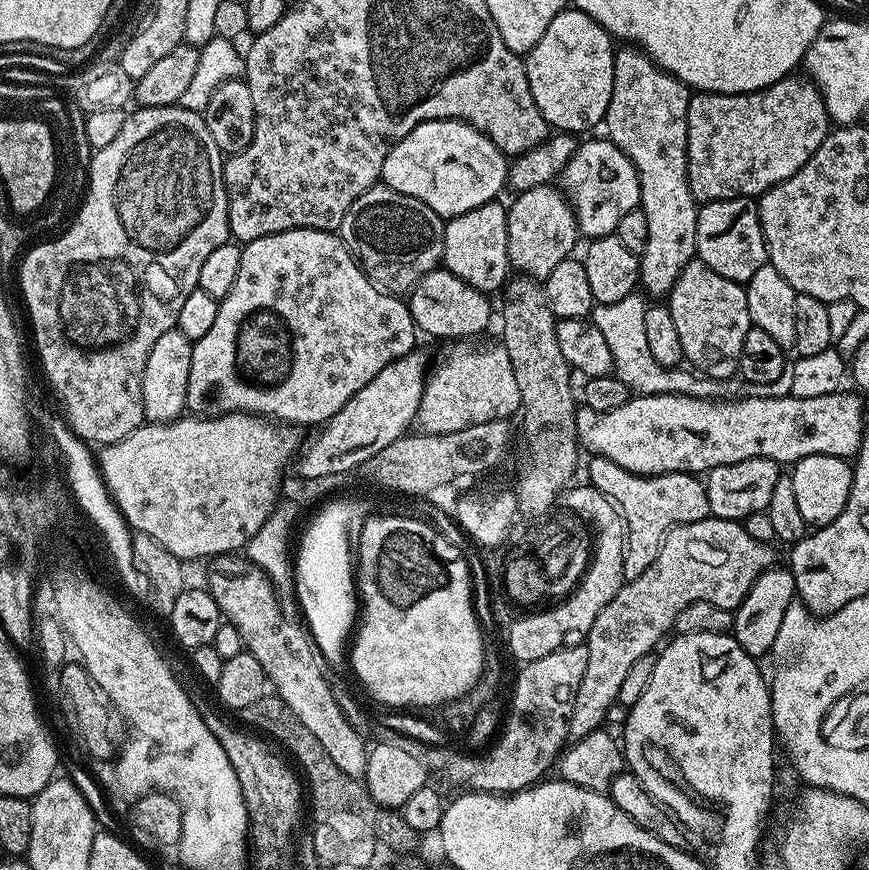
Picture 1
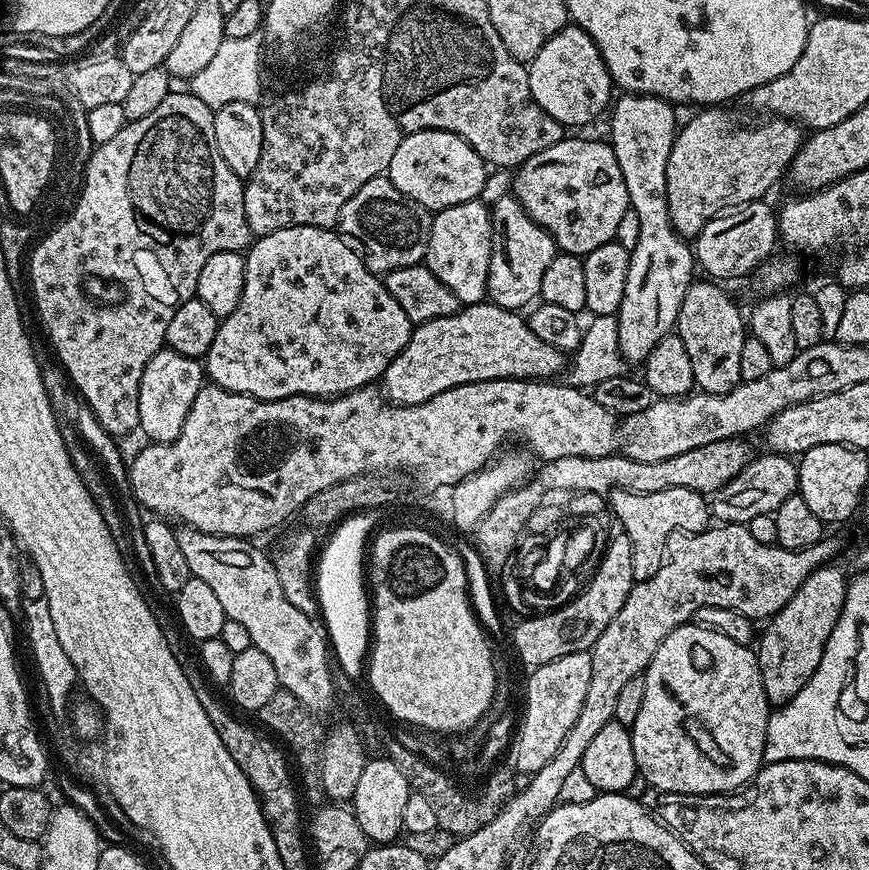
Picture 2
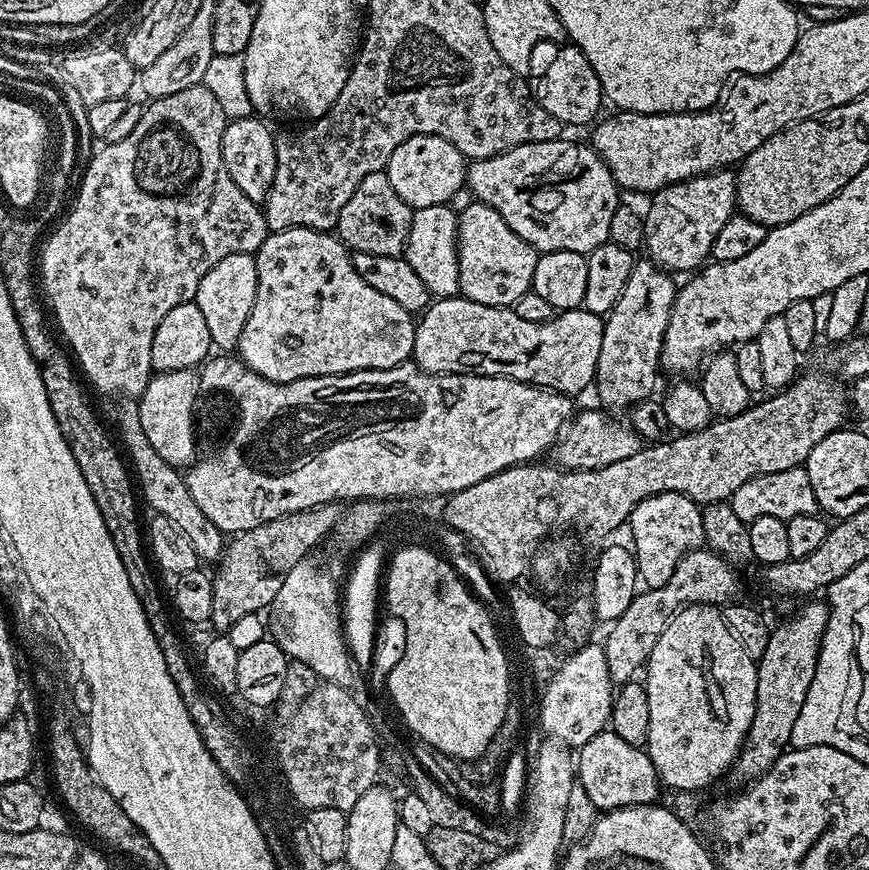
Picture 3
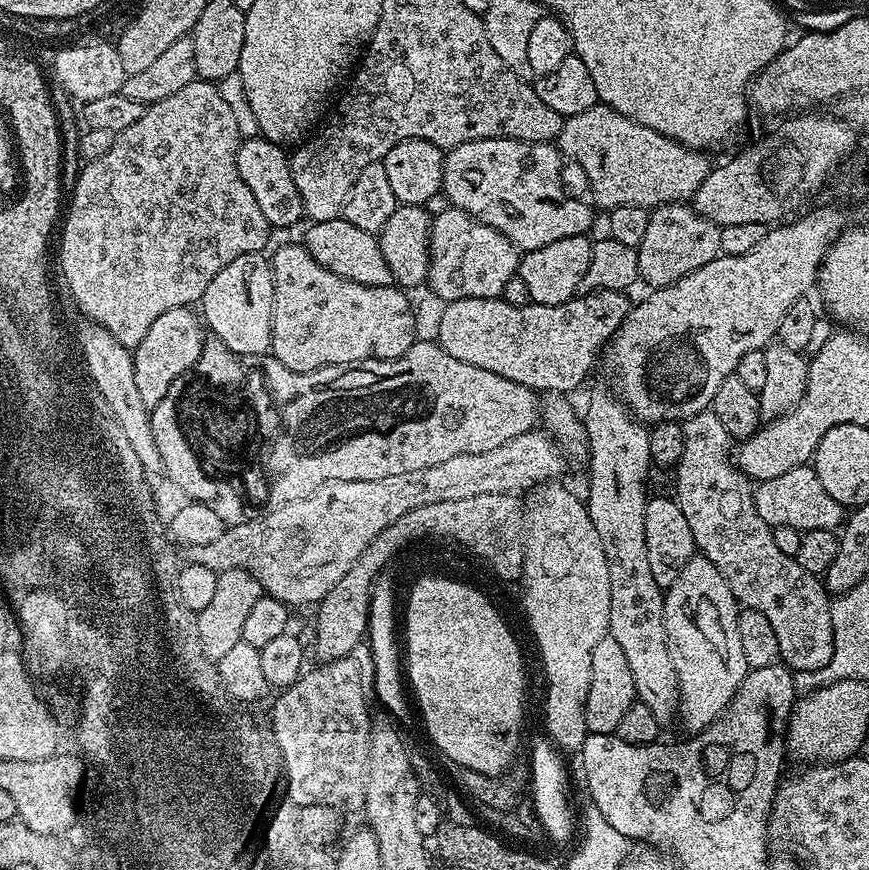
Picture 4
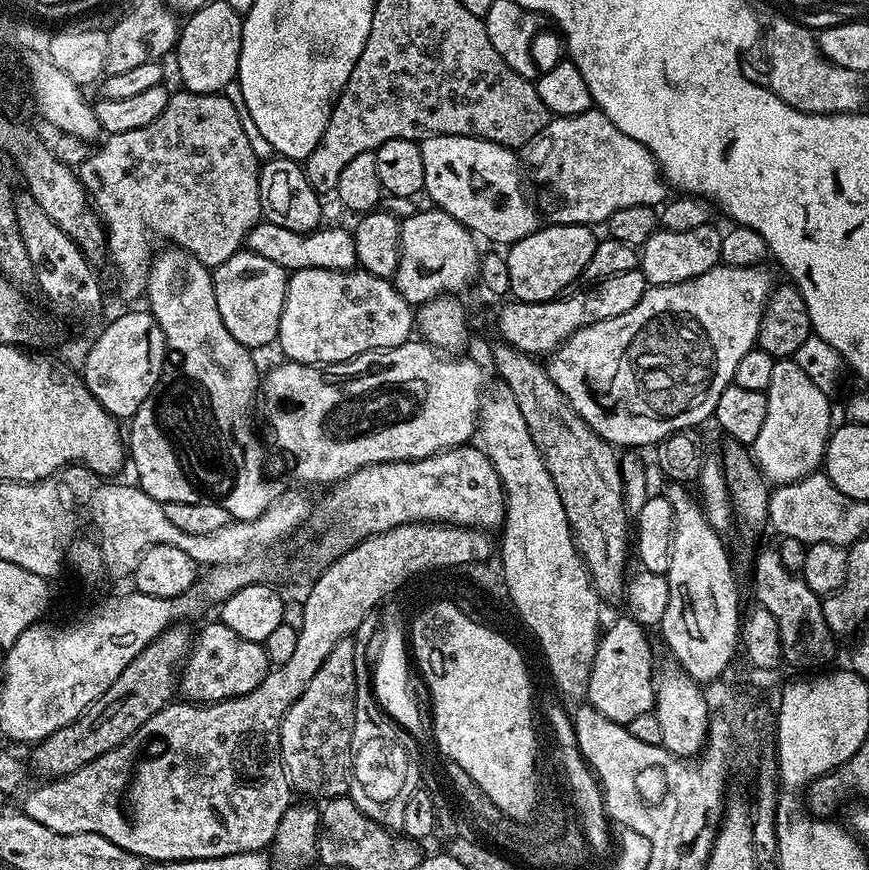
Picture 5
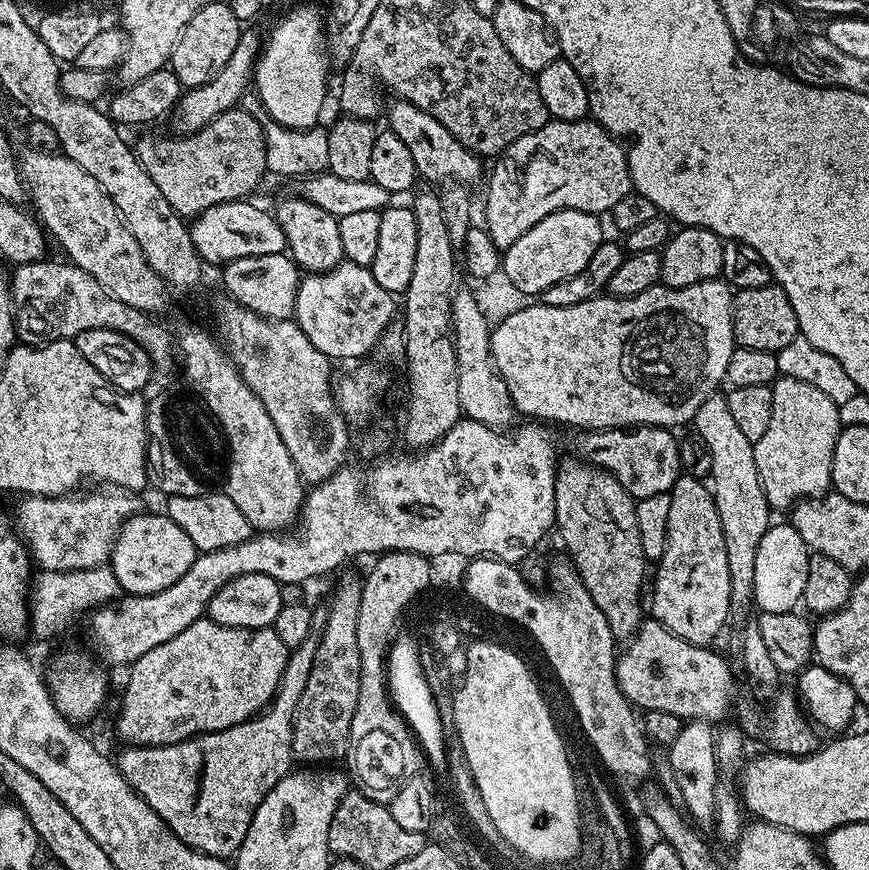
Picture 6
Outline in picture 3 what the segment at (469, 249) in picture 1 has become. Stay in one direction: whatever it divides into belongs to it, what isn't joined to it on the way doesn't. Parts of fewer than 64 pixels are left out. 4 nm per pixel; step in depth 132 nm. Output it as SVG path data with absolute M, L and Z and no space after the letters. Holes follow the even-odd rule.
M449 203L415 209L410 222L410 234L404 244L402 258L414 269L414 274L422 278L426 290L433 297L460 295L458 278L458 222L457 213Z

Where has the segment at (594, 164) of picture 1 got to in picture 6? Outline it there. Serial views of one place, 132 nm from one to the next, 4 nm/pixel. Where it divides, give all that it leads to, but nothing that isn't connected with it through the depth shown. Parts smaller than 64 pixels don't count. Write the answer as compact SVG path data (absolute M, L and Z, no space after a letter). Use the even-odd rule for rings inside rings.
M396 98L393 101L393 104L389 108L387 105L386 108L387 127L396 132L398 138L402 138L402 142L406 142L406 147L414 157L417 173L423 179L425 176L428 180L446 180L442 182L472 186L472 183L480 176L481 157L475 152L469 152L466 146L462 146L462 142L454 138L454 134L450 134L450 130L446 130L446 126L442 126L442 122L438 122L438 118L426 114L426 110L414 106L403 98Z

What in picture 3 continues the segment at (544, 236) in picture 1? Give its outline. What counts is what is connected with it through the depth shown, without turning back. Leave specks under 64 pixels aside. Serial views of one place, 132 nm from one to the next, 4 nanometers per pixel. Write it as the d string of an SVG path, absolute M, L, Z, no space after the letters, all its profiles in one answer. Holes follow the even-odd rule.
M473 202L458 213L456 221L460 295L482 306L506 308L516 305L518 298L522 298L522 294L532 287L538 255L536 249L518 238L518 234L514 234L514 230L502 222L502 214L498 214L498 210L485 204Z

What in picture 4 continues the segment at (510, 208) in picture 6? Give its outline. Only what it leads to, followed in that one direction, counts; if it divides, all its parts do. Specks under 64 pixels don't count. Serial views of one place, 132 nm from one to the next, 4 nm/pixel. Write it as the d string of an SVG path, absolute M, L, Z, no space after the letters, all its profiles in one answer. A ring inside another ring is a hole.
M597 102L590 110L582 110L582 114L567 117L558 137L558 147L565 157L580 163L584 176L588 179L588 188L592 191L591 203L597 209L611 210L618 206L642 206L646 209L661 208L664 204L678 204L691 201L696 195L698 186L706 182L712 171L713 161L708 161L703 151L698 148L687 148L666 134L658 134L658 130L650 130L650 126L642 126L614 110L609 104Z

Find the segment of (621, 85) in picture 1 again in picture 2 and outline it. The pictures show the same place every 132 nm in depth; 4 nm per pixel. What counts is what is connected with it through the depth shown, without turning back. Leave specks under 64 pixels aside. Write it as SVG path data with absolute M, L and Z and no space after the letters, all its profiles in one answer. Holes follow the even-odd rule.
M639 94L617 95L610 108L610 143L614 158L618 158L618 170L622 170L622 182L626 182L628 206L638 214L638 246L630 250L626 294L622 294L622 306L615 315L617 346L628 362L643 362L650 350L675 329L682 298L686 298L686 290L694 283L693 249L685 237L672 229L666 206L666 162L670 162L670 150L678 131L675 111L661 96Z

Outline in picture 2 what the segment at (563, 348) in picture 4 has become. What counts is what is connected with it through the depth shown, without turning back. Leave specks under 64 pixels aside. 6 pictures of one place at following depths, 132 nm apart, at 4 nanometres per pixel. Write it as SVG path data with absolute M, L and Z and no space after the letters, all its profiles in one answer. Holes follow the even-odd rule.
M481 302L461 307L460 311L446 318L434 318L415 325L406 346L384 372L382 392L393 404L421 404L454 386L471 384L473 380L548 380L559 377L565 368L565 353L542 342L542 338L530 330L527 319L519 311Z

